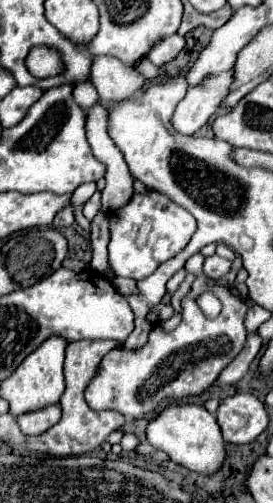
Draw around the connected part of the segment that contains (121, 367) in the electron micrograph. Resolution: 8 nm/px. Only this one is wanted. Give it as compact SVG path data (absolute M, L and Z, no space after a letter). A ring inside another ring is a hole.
M196 253L194 257L190 257L184 268L187 273L194 273L196 279L192 284L189 293L182 299L181 307L184 307L184 315L182 321L176 329L172 331L164 331L160 323L152 325L148 341L136 349L136 351L110 351L104 359L102 359L102 373L98 373L98 377L94 377L94 381L88 385L86 389L86 403L90 409L94 411L102 411L102 409L112 409L122 413L128 419L140 419L144 415L148 415L150 411L154 411L164 399L170 397L182 397L182 395L200 395L202 391L206 391L220 375L220 371L242 351L244 343L246 343L246 327L244 327L244 317L248 307L244 305L244 301L240 297L234 297L230 293L230 289L220 287L213 279L203 274L204 255ZM204 292L212 292L222 303L222 311L218 313L218 317L208 319L200 307L196 305L196 298Z

